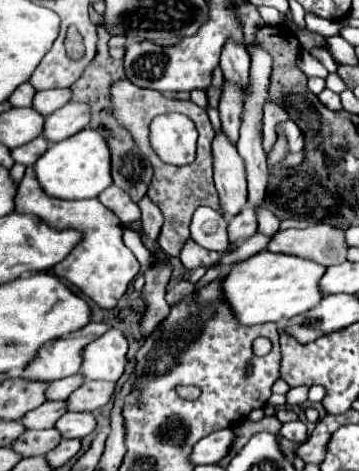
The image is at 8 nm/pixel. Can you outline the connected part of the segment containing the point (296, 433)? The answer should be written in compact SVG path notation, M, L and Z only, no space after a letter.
M293 420L293 422L285 422L281 426L281 436L287 438L287 440L293 440L293 442L303 442L307 438L307 428L301 420Z

